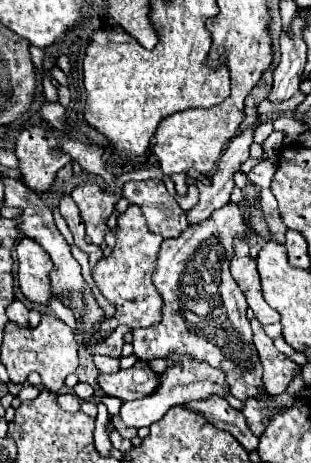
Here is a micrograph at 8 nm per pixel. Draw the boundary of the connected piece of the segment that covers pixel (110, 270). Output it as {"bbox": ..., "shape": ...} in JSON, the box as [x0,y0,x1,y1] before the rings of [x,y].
{"bbox":[93,205,163,337],"shape":[[[131,205],[119,217],[117,245],[113,247],[111,257],[107,257],[107,259],[103,257],[93,269],[93,279],[99,287],[99,291],[117,309],[115,317],[105,319],[105,323],[101,327],[101,337],[107,337],[117,325],[127,325],[127,327],[135,329],[135,327],[149,327],[161,319],[161,297],[155,291],[155,285],[151,281],[161,243],[163,243],[163,237],[151,233],[145,227],[145,217],[141,215],[139,207]]]}

